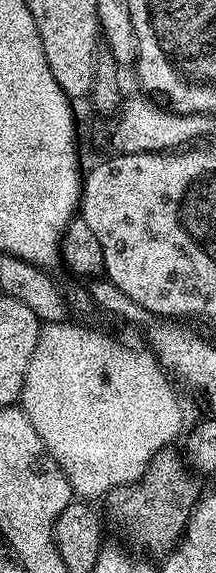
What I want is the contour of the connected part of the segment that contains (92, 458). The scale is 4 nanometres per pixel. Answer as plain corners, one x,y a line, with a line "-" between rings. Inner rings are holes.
50,321
41,328
34,355
30,355
30,367
26,367
19,404
30,423
34,423
34,431
38,431
49,455
66,475
73,494
80,499
103,498
119,485
140,480
161,448
171,446
171,441
181,436
184,413
180,410
177,386
147,348
131,349
104,333
70,322

